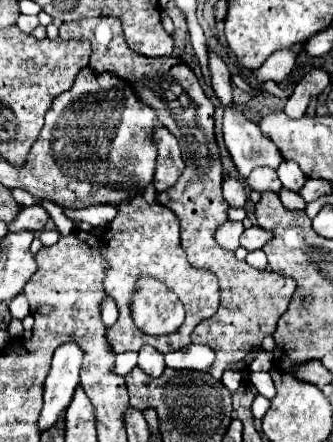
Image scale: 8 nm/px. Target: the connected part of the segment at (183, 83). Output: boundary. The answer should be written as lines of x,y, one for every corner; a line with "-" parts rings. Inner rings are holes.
83,18
77,22
63,22
59,26
63,40
91,42
91,68
95,72
113,72
131,82
135,94
157,110
161,126
165,126
177,140
183,152
185,170
177,184
159,194
159,202
171,208
181,222
181,246
195,268
207,268
217,274
221,288
221,308
208,320
198,324
191,334
194,344
207,344
217,352
217,358
231,362
217,362
209,368
213,378
221,378
225,370
247,370
255,354
261,350
265,336
275,332
277,320
287,310
295,282
277,272
263,274
249,268
247,262
239,262
233,252
221,250
213,238
215,230
227,222
229,204
225,204
221,192
221,162
219,148
213,134
213,104
203,92
191,66
177,56
137,56
127,44
117,18
-
275,296
275,300
271,298

